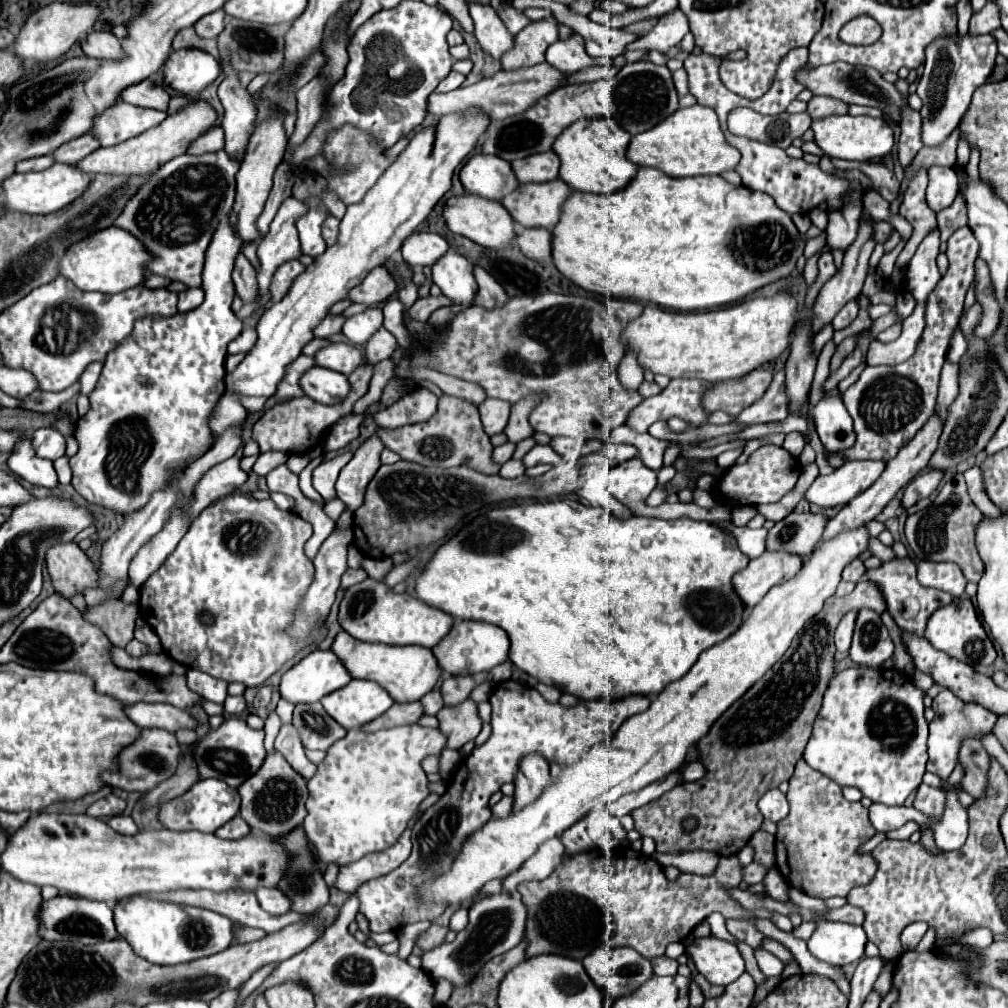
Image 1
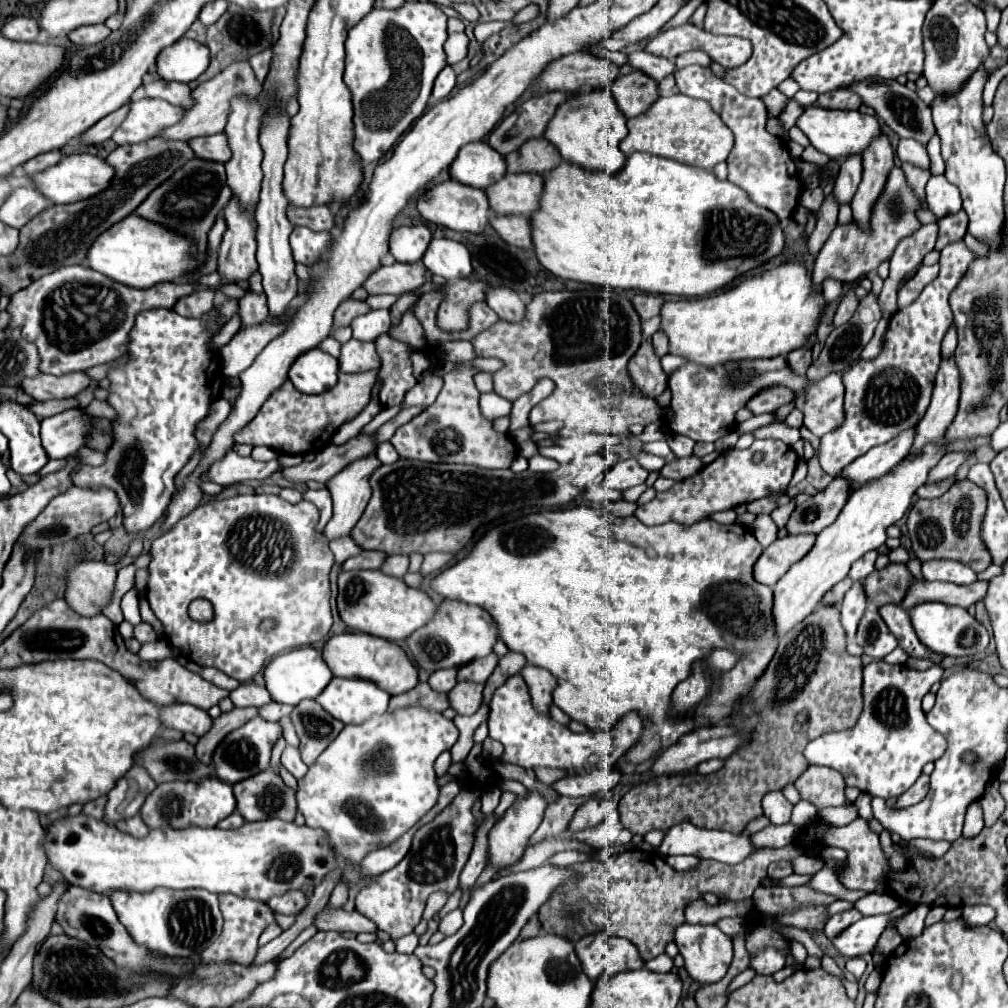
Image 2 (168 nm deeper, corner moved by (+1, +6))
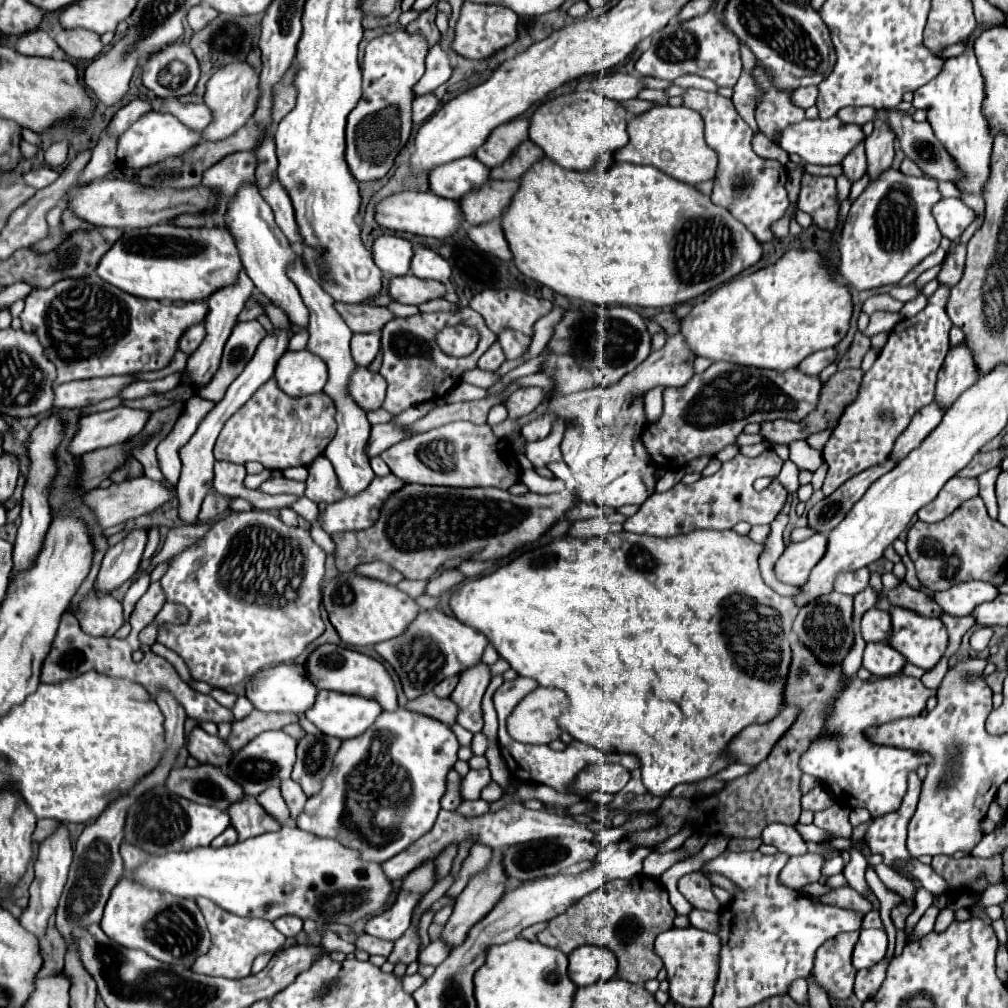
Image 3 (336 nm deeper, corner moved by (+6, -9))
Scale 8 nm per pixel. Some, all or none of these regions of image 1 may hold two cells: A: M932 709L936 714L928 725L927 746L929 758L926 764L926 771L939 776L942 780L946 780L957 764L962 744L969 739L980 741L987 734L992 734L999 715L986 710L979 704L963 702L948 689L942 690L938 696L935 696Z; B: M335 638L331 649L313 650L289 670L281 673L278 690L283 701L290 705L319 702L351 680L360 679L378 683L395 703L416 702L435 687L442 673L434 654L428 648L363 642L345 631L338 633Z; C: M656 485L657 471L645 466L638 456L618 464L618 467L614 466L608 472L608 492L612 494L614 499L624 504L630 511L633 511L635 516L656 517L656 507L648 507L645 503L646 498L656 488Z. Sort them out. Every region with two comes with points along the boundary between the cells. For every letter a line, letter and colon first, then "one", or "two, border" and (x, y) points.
A: one
B: two, border (331, 648), (331, 651), (353, 678)
C: one

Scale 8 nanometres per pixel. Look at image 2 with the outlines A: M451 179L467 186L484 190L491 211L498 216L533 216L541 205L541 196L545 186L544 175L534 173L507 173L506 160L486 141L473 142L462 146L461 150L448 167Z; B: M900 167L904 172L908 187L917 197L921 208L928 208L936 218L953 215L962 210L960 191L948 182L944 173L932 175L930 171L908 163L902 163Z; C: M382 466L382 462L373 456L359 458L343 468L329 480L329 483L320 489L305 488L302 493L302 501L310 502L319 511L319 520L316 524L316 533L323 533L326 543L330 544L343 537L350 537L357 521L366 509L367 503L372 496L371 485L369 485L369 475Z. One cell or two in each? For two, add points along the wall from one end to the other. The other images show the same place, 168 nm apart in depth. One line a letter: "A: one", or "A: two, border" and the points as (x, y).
A: two, border (507, 173), (495, 181), (483, 189)
B: two, border (931, 174), (925, 184), (925, 201), (928, 207)
C: two, border (324, 486), (328, 489), (331, 496), (331, 514), (322, 532)

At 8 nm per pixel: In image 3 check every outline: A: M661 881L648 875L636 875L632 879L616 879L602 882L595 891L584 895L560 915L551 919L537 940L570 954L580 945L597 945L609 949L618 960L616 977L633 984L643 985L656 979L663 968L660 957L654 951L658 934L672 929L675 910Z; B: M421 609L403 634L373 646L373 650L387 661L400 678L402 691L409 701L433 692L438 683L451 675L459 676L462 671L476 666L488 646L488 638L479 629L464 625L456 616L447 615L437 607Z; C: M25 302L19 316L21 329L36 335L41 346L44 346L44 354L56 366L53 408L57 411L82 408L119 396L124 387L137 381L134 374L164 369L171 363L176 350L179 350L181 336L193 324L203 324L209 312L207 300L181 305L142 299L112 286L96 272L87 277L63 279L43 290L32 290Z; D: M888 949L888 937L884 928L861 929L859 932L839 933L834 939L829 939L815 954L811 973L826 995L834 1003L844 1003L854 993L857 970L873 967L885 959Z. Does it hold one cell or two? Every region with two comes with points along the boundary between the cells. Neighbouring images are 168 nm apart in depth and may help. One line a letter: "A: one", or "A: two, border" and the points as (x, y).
A: one
B: one
C: two, border (133, 374), (99, 376), (55, 384)
D: two, border (859, 932), (851, 955), (851, 962), (857, 969)

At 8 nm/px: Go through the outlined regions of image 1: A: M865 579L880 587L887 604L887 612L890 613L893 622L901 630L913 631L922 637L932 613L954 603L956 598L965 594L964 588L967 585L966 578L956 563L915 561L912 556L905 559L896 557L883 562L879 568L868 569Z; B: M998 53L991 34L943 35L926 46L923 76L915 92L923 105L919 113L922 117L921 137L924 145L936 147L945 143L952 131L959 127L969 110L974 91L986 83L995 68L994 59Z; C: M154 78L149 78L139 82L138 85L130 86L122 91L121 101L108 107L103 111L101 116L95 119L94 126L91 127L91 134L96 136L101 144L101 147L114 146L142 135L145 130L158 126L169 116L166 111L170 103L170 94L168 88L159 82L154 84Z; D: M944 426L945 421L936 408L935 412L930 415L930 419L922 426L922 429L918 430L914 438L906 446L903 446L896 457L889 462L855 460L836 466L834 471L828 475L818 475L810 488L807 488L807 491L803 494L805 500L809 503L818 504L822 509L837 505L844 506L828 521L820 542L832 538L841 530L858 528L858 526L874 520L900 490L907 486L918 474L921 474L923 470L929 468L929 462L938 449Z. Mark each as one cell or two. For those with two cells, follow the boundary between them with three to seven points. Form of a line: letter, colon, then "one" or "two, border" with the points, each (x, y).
A: two, border (917, 561), (916, 578), (923, 585), (944, 589), (955, 598)
B: one
C: two, border (121, 101), (125, 100), (135, 105), (155, 108), (165, 112)
D: two, border (887, 463), (877, 480), (868, 489), (865, 489), (843, 505)

